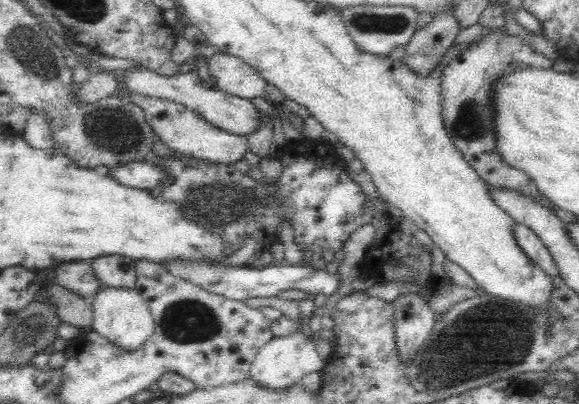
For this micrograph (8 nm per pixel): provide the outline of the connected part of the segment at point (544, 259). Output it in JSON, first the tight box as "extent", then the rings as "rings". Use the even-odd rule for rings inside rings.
{"extent":[513,223,559,278],"rings":[[[524,223],[515,224],[513,231],[517,245],[525,252],[525,255],[528,255],[535,265],[538,265],[552,278],[559,277],[559,268],[554,262],[551,252],[543,244],[543,241],[539,239],[538,235]]]}

